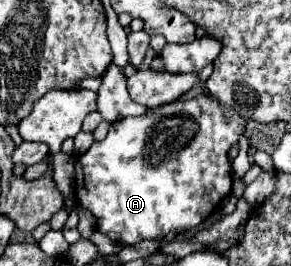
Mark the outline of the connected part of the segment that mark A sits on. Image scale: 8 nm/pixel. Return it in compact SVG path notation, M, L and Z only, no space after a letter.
M205 94L203 98L191 98L191 100L175 100L171 104L161 104L153 110L147 110L143 116L127 116L121 120L115 120L109 128L109 134L103 142L95 142L83 156L77 158L77 198L83 208L91 210L97 218L97 230L107 234L115 242L123 244L137 244L141 240L153 240L153 238L165 238L171 230L189 230L201 224L221 202L223 198L231 192L231 164L227 158L227 150L239 142L245 130L245 120L239 116L239 112L233 112L233 108L223 108L223 104L217 104L213 96Z

